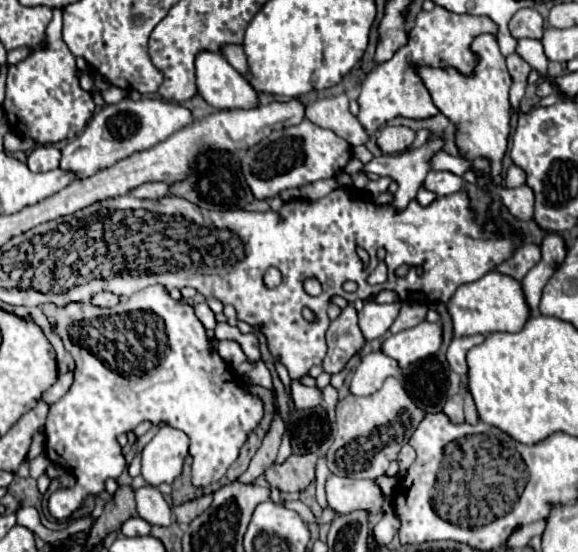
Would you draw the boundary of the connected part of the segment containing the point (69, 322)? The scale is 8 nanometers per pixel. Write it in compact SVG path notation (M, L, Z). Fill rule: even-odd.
M150 285L114 307L96 307L92 303L68 303L58 307L54 303L44 303L42 309L54 327L54 333L62 339L66 351L76 361L70 391L58 403L50 405L46 419L46 457L76 477L74 487L50 495L48 511L54 519L68 519L82 507L86 497L98 497L104 491L104 481L108 477L122 475L126 459L122 457L116 437L132 431L142 421L152 421L154 425L168 421L168 425L190 437L194 487L208 487L226 475L248 433L262 421L264 409L262 401L240 385L230 367L220 359L216 347L212 353L206 329L196 319L192 305L182 299L172 299L162 285Z

